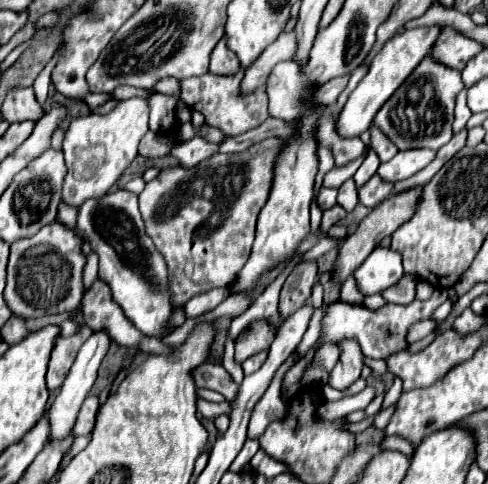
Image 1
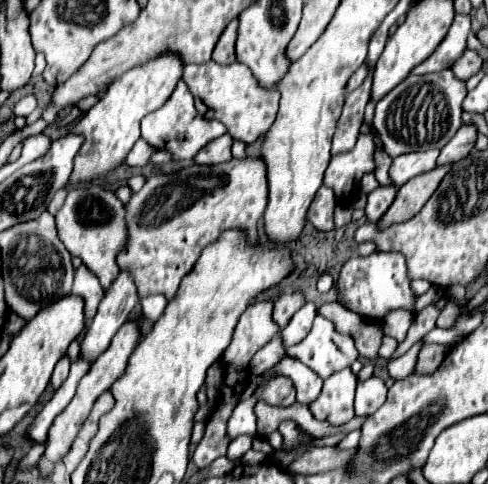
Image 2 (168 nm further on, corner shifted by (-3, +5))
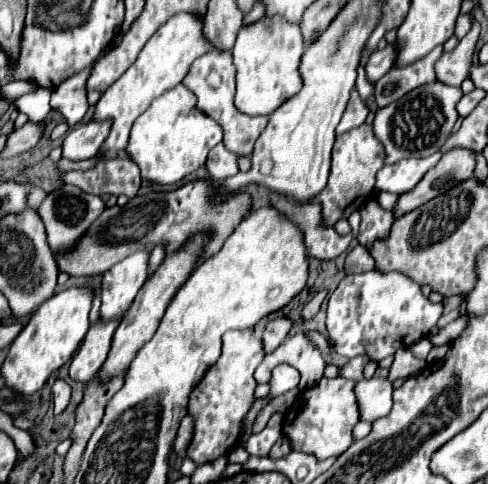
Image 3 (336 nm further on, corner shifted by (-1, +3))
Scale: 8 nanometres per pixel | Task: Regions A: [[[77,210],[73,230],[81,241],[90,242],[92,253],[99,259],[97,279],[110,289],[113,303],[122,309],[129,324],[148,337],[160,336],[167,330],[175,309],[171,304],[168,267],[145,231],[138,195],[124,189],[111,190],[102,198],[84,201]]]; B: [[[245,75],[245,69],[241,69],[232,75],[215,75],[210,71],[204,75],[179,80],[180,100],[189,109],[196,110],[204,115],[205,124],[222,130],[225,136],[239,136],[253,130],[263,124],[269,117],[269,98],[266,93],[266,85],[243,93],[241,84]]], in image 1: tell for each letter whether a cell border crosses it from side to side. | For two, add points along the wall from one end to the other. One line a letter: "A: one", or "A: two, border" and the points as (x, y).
A: one
B: one

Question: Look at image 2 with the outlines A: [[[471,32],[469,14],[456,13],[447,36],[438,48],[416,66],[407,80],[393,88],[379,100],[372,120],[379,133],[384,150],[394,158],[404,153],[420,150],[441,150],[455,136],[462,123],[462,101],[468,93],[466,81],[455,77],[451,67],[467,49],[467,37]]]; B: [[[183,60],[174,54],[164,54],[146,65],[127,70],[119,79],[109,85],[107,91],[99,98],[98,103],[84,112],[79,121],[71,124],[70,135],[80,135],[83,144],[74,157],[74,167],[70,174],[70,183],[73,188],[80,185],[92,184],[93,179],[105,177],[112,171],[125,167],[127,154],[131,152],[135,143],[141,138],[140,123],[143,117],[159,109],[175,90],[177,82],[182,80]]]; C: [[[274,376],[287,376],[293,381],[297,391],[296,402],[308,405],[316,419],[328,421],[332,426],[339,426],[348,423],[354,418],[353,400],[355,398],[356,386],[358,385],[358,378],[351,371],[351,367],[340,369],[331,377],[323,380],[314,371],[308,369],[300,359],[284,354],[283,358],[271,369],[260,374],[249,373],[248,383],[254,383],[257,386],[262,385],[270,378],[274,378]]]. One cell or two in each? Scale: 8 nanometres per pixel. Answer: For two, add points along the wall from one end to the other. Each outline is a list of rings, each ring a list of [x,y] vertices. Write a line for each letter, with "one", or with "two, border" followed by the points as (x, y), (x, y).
A: two, border (450, 68), (425, 74), (413, 73)
B: one
C: two, border (324, 380), (318, 396), (308, 405)

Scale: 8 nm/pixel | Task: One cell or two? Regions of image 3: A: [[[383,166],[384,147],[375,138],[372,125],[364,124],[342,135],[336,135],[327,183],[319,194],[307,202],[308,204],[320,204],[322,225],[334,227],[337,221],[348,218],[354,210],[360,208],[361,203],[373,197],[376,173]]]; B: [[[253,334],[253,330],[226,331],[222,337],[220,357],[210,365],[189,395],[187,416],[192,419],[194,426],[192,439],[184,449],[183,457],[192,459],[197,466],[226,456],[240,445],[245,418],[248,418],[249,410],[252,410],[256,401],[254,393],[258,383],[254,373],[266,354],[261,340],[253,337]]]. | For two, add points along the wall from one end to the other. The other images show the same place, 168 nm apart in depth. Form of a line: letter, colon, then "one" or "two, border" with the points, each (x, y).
A: one
B: one

